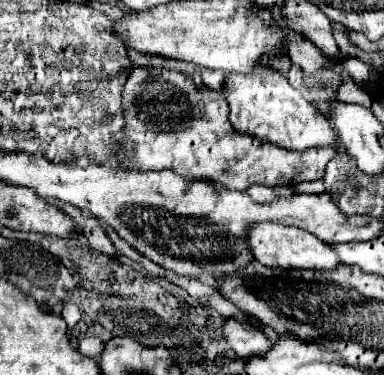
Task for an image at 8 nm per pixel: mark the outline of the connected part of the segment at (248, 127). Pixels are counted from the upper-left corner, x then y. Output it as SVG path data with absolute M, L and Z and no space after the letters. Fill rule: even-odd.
M260 65L250 75L230 73L224 79L222 93L230 105L230 123L236 131L296 151L320 145L336 145L336 133L332 131L330 121L278 71Z

